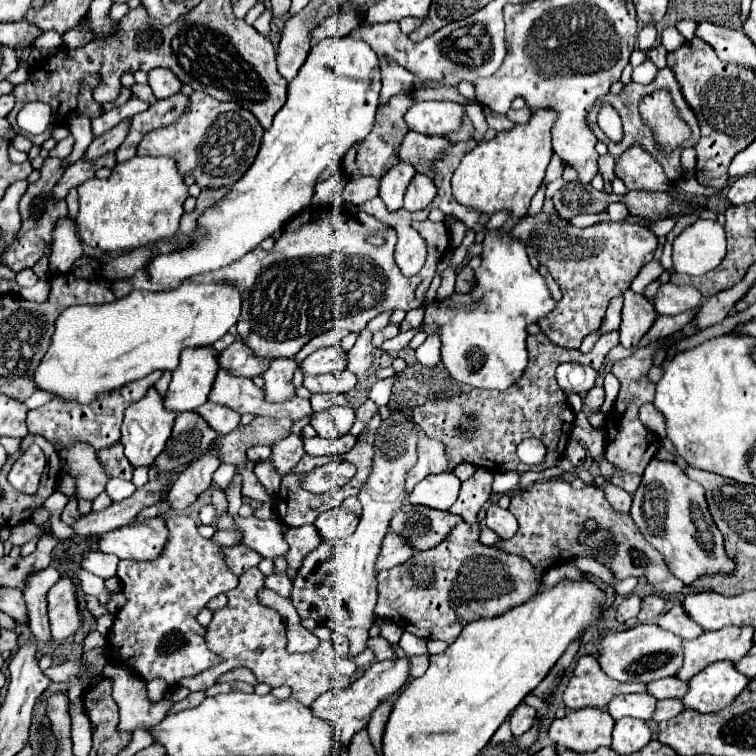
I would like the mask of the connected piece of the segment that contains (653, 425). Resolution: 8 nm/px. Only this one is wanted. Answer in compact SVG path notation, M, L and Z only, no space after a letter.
M646 403L640 407L640 413L638 413L640 421L654 433L658 433L660 437L666 437L666 421L664 421L664 415L652 405L652 403Z

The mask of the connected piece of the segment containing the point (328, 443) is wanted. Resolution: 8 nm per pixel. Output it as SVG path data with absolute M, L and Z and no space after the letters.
M346 433L338 439L322 439L322 437L312 437L306 439L304 437L304 451L310 455L342 455L346 451L350 451L350 447L354 447L356 437Z

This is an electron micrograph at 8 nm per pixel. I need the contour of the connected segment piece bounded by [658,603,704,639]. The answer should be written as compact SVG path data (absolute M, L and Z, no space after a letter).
M676 603L672 605L672 609L668 609L660 619L658 619L658 625L670 633L676 633L680 635L682 639L694 639L698 635L704 633L704 629L692 621L688 617L688 613L684 611L684 605L682 603Z

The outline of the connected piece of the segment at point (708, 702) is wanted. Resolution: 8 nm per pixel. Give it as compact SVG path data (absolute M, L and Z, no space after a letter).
M718 661L694 675L688 681L690 691L682 699L686 709L696 709L700 713L722 711L734 703L734 699L748 687L750 679L742 675L732 661Z

